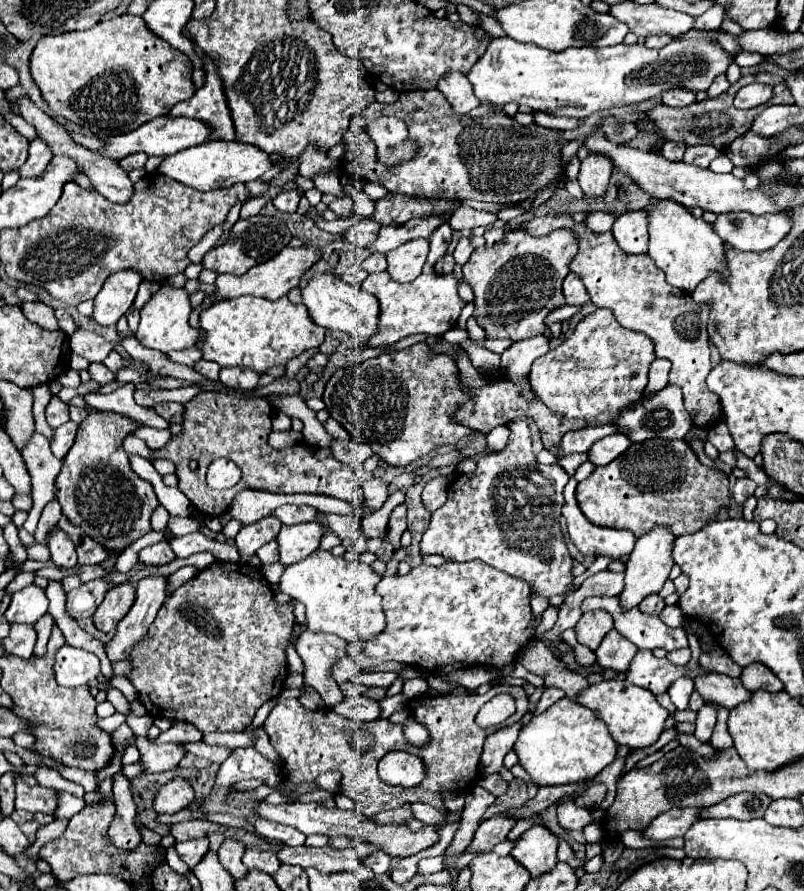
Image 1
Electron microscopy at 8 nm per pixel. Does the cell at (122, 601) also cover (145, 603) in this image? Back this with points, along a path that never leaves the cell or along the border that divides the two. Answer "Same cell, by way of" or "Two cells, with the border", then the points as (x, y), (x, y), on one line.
Two cells, with the border (116, 629), (119, 621), (122, 621), (123, 617), (127, 616), (131, 607), (135, 604), (136, 584)

